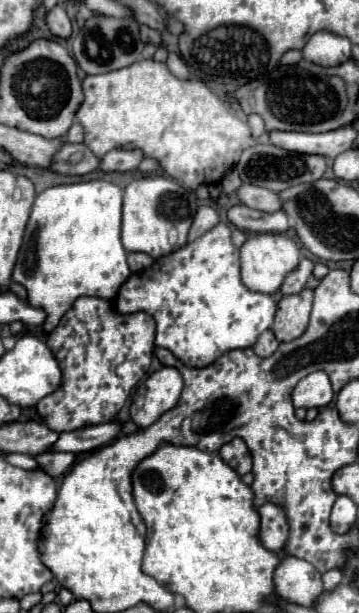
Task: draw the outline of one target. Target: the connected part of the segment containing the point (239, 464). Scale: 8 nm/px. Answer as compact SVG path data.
M235 437L233 441L229 441L227 445L223 445L219 449L219 455L223 457L223 461L227 461L227 465L231 465L231 469L235 469L239 475L245 475L251 471L251 453L245 445L243 439Z

